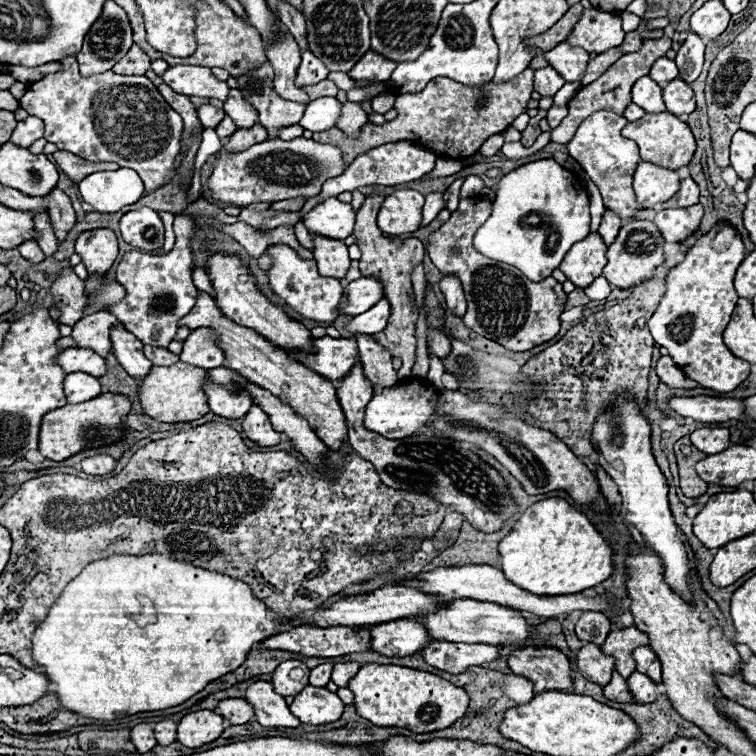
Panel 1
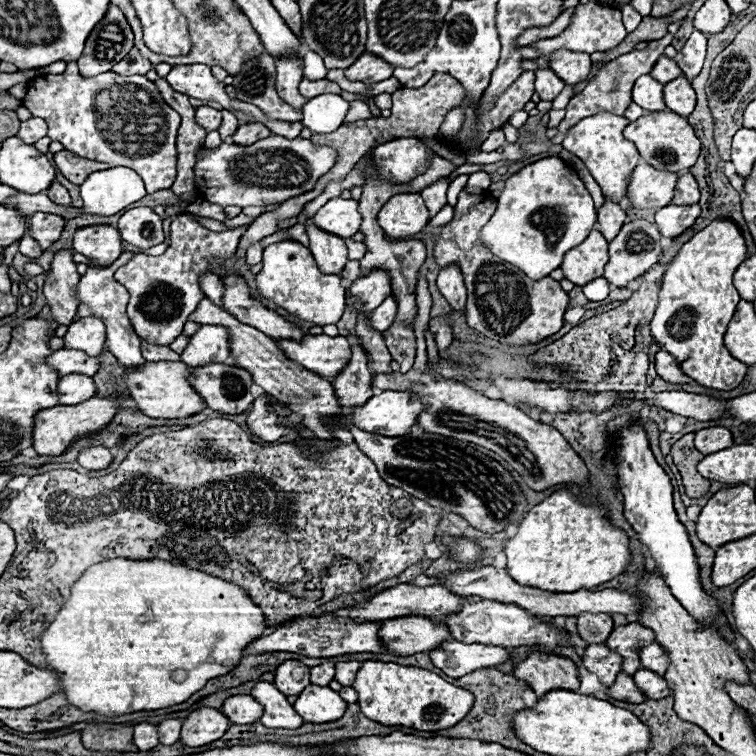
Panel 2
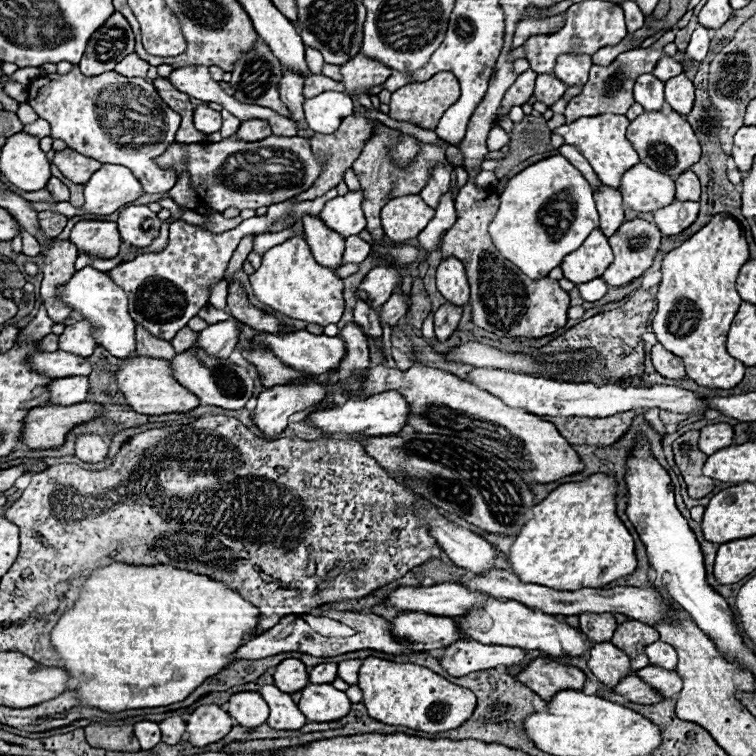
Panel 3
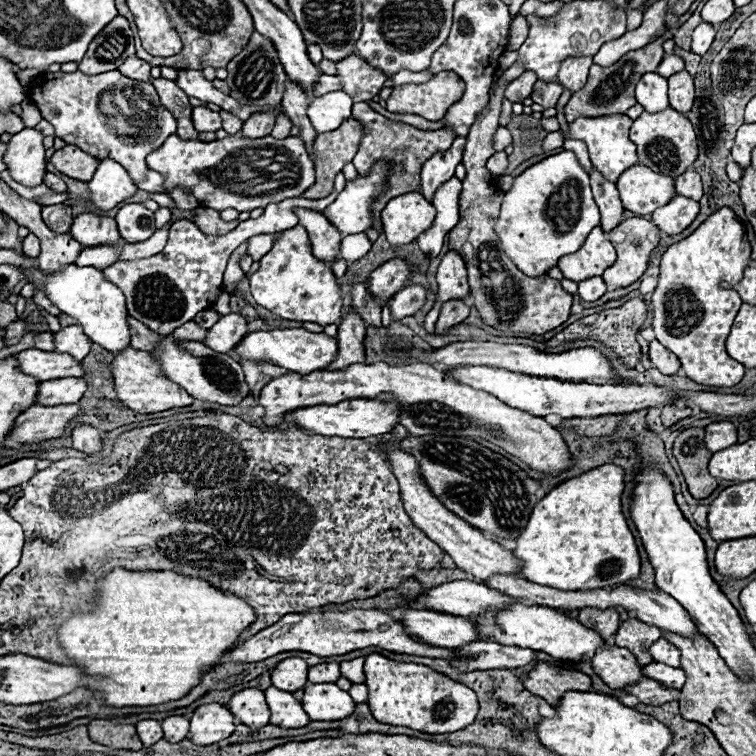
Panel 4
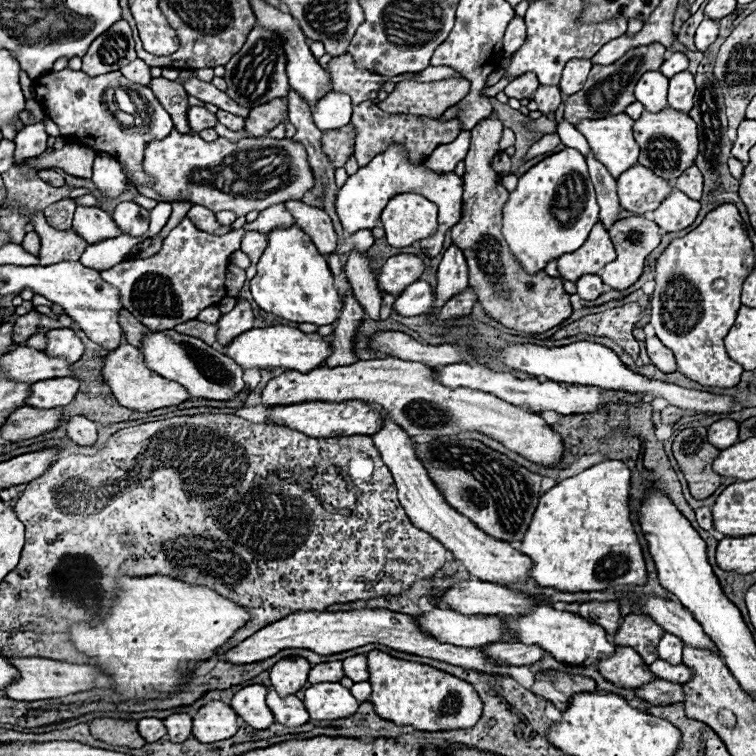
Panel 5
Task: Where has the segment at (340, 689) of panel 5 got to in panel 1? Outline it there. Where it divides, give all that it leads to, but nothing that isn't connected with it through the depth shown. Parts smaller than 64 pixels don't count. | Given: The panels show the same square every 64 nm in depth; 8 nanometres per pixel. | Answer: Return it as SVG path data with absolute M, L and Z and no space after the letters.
M306 686L290 704L290 712L300 718L302 724L330 724L336 722L342 716L344 702L340 698L326 690L326 688L316 688L316 686Z

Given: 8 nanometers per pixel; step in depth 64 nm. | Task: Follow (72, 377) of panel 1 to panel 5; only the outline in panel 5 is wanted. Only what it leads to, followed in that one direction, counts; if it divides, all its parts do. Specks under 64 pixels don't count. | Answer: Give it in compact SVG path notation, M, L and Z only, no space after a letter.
M52 378L32 384L28 404L34 408L58 408L70 404L80 390L76 378Z

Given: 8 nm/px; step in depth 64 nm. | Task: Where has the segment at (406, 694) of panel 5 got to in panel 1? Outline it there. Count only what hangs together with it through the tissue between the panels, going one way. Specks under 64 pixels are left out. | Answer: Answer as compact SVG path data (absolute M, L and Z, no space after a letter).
M364 664L348 682L348 688L354 692L354 706L362 718L376 726L408 728L414 734L444 730L464 716L468 708L468 694L462 688L430 672L406 666Z

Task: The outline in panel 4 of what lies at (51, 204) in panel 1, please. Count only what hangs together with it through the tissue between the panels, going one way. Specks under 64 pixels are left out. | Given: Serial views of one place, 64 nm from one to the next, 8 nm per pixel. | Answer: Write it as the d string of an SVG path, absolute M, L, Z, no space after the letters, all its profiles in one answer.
M48 172L48 174L46 174L44 184L46 184L48 188L52 188L56 194L66 194L66 192L68 192L68 190L66 190L66 184L64 184L56 174L52 174L52 172Z

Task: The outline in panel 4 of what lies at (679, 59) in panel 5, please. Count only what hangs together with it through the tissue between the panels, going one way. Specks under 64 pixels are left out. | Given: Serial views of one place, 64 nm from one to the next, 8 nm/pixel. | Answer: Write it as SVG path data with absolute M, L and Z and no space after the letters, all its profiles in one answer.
M666 56L666 58L662 58L662 62L660 62L660 66L658 66L656 72L658 72L662 78L670 78L672 74L682 72L682 70L684 70L682 58L678 58L678 56Z

